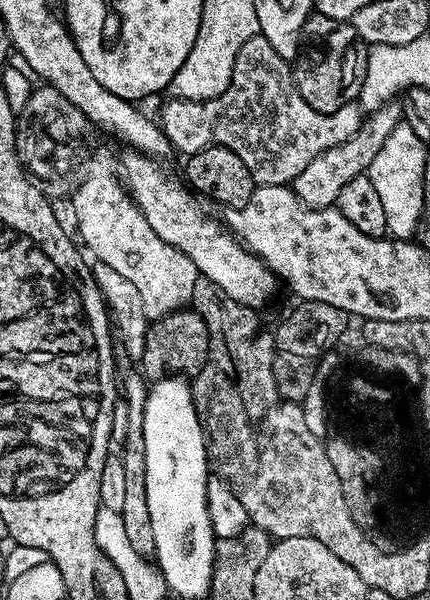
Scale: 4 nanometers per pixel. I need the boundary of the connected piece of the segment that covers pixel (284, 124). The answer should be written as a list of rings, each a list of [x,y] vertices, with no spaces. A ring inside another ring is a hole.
[[[260,34],[248,38],[248,42],[244,42],[244,46],[240,46],[240,54],[236,54],[236,66],[232,70],[232,82],[228,86],[228,90],[224,90],[224,94],[220,94],[211,100],[180,100],[170,98],[167,101],[166,109],[162,112],[162,120],[160,119],[160,127],[165,132],[166,137],[170,139],[171,149],[178,151],[179,148],[182,154],[189,154],[210,148],[214,144],[216,146],[224,146],[228,150],[240,154],[240,162],[244,162],[244,166],[248,166],[248,174],[252,174],[255,185],[289,185],[296,178],[296,174],[300,174],[300,170],[304,170],[304,166],[308,166],[308,162],[312,162],[312,158],[316,158],[316,154],[324,154],[324,150],[328,150],[332,146],[340,146],[340,142],[348,142],[348,138],[352,138],[352,134],[356,134],[356,130],[360,130],[364,119],[361,107],[354,102],[340,106],[340,110],[335,112],[317,112],[312,110],[312,106],[308,106],[308,102],[304,102],[304,98],[300,98],[300,94],[294,88],[294,74],[291,65],[284,58],[280,58],[280,54],[276,54],[276,50],[272,50],[272,45],[268,42],[268,38],[264,38]]]

